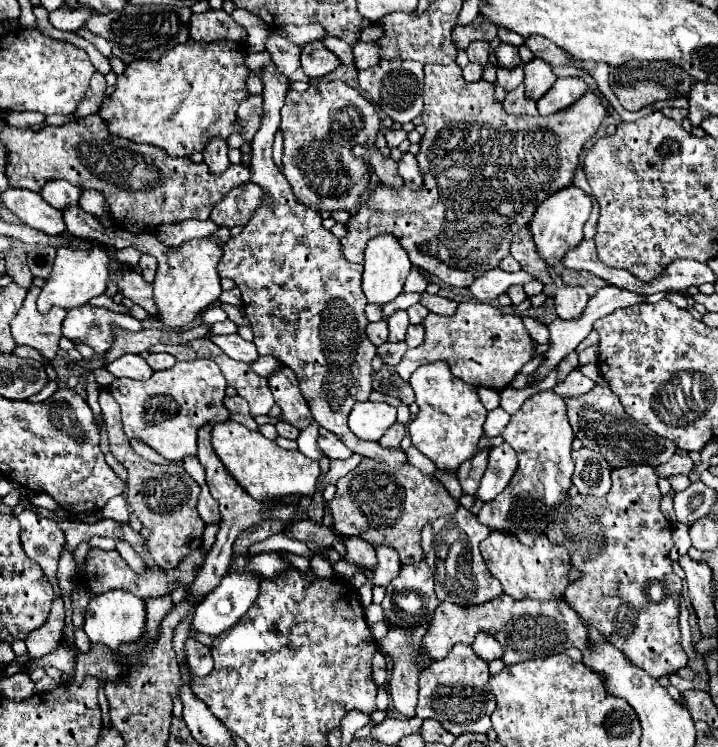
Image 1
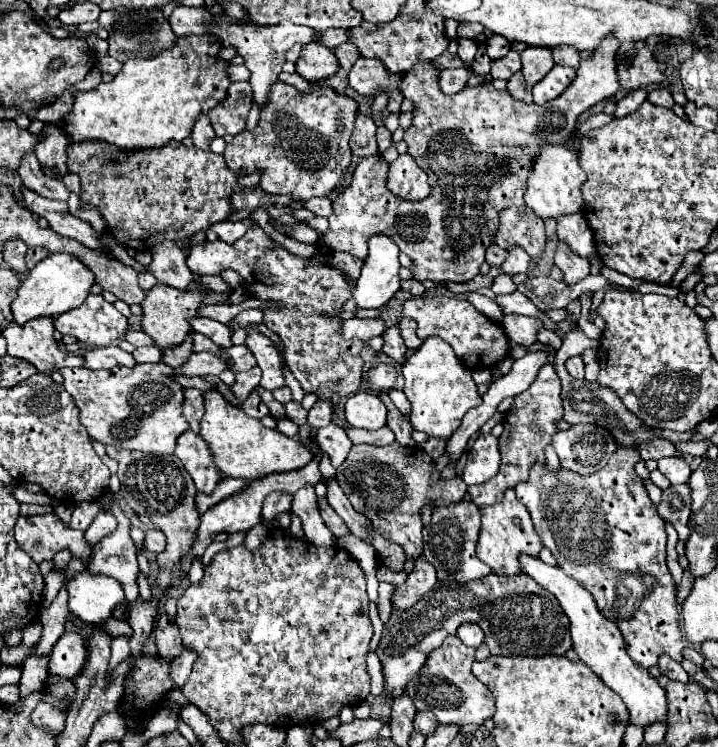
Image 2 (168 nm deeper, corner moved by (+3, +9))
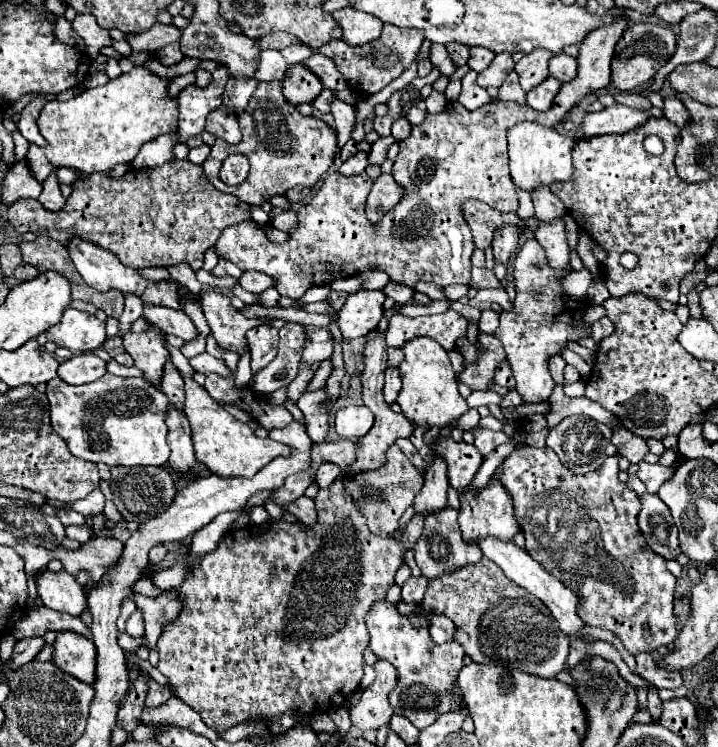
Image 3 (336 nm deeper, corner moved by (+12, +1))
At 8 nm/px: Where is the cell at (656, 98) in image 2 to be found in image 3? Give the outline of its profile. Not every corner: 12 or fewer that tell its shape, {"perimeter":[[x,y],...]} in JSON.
{"perimeter":[[616,93],[620,105],[640,111],[652,107],[652,103],[640,93]]}

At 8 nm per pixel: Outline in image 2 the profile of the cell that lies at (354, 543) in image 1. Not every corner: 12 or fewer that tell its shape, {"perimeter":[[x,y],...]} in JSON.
{"perimeter":[[319,499],[325,525],[337,539],[351,533],[327,499]]}

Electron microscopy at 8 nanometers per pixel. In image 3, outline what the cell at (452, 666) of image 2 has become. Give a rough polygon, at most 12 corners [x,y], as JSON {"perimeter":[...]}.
{"perimeter":[[388,601],[366,619],[370,649],[392,663],[388,695],[416,729],[452,709],[460,643],[432,643]]}

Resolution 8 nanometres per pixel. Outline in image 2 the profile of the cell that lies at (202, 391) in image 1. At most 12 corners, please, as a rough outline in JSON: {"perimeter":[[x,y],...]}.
{"perimeter":[[180,368],[61,369],[91,439],[173,453],[189,429],[175,375],[221,375]]}

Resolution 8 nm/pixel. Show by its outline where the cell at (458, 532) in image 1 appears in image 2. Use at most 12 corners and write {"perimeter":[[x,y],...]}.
{"perimeter":[[479,507],[433,509],[423,557],[439,579],[477,581],[491,567],[475,555]]}

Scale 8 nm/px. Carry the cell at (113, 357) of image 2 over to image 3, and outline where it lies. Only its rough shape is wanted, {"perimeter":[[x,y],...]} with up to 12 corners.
{"perimeter":[[94,353],[62,361],[58,377],[84,385],[106,373],[106,361]]}

